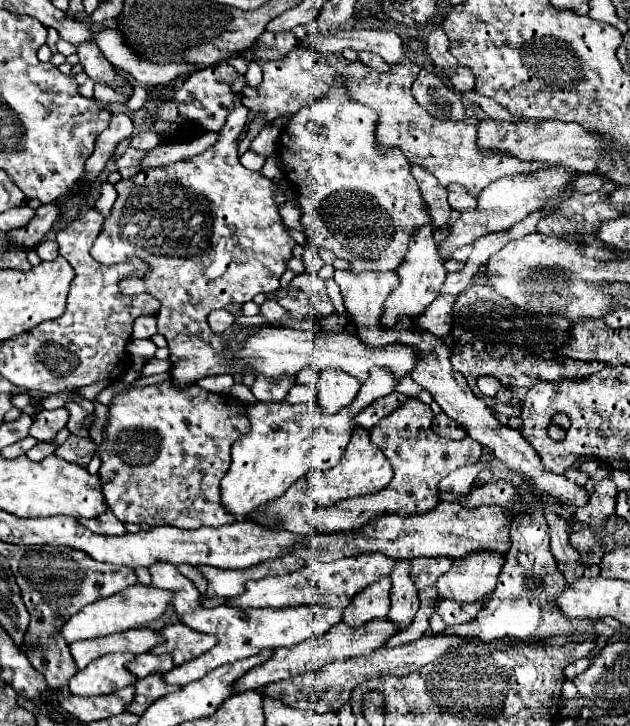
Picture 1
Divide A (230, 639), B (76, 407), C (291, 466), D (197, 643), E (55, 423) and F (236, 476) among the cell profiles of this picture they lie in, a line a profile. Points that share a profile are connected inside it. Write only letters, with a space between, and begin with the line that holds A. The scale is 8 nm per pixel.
A
B
C F
D
E

